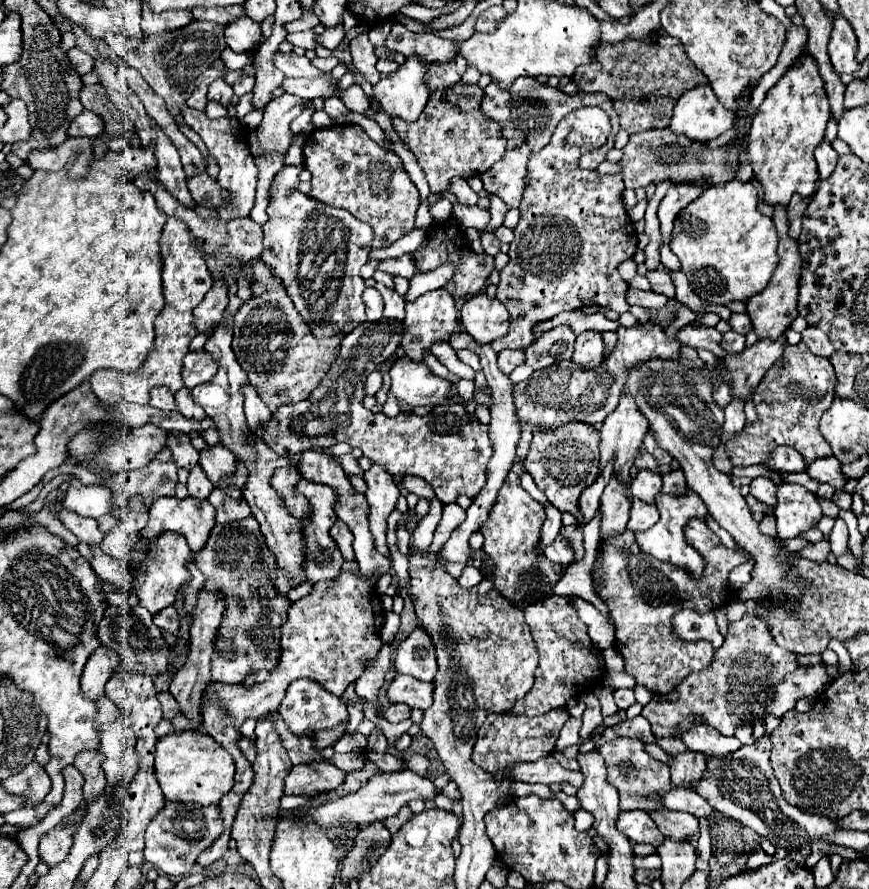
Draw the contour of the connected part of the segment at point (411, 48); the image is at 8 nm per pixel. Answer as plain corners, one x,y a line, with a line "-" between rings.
394,23
392,31
386,39
386,43
376,49
378,59
388,59
392,61
392,51
400,53
402,57
418,57
424,65
442,65
454,59
458,43
434,37
434,33
412,33
404,25

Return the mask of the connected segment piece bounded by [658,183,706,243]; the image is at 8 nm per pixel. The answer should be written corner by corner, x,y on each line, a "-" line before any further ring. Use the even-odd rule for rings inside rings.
674,183
666,197
662,199
660,207
658,207
658,219
660,219
660,231
662,231
662,239
664,243
670,243
670,231
674,227
674,219
678,215
678,211
682,211
682,207
686,207
686,203
694,201
696,197
702,195
706,187
696,185
696,183

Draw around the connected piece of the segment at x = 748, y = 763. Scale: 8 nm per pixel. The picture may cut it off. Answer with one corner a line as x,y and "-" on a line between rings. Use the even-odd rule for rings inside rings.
758,739
754,745
742,745
738,751
724,757
708,757
706,771
698,783
684,783
684,787
696,791
704,797
716,811
740,821
742,825
754,829
764,839
776,845
776,857
792,859
806,867
806,857
810,853
812,841
818,841
822,835
838,831
836,821
822,815
804,813
798,807
790,807
782,799
782,789
774,779
772,767
768,763
772,743
768,739

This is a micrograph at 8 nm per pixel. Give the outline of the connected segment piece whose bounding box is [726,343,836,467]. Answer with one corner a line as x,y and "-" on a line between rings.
784,343
782,357
768,369
764,379
758,383
754,391
754,407
756,421
748,423
740,433
736,433
726,443
726,453
732,465
754,465
764,463
770,457
774,447
788,445
794,447
802,457
806,467
816,459
830,457
830,445
822,439
820,433
820,417
826,409
830,409
834,399
834,369
826,357
812,355
804,343
790,345

